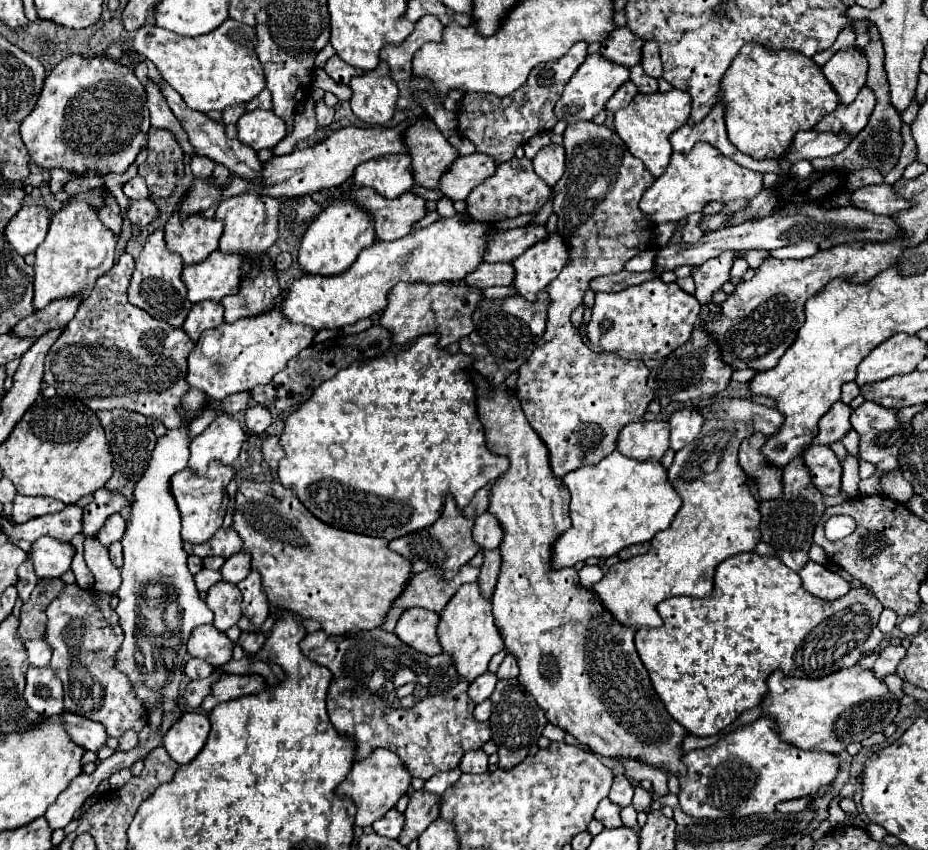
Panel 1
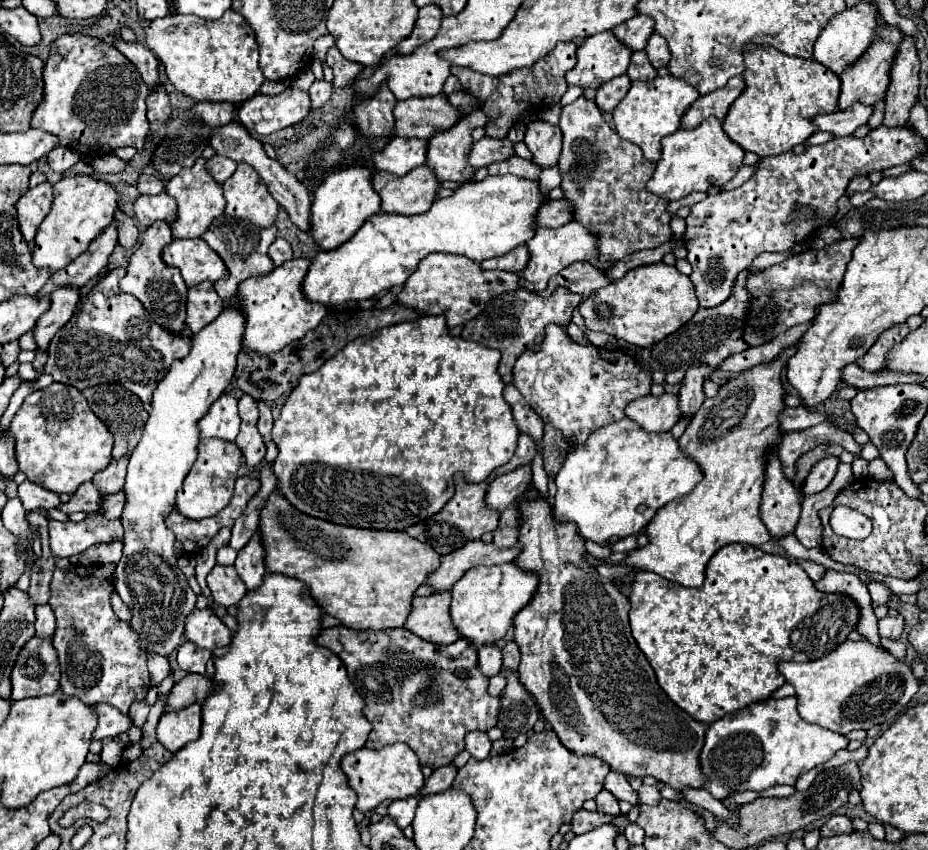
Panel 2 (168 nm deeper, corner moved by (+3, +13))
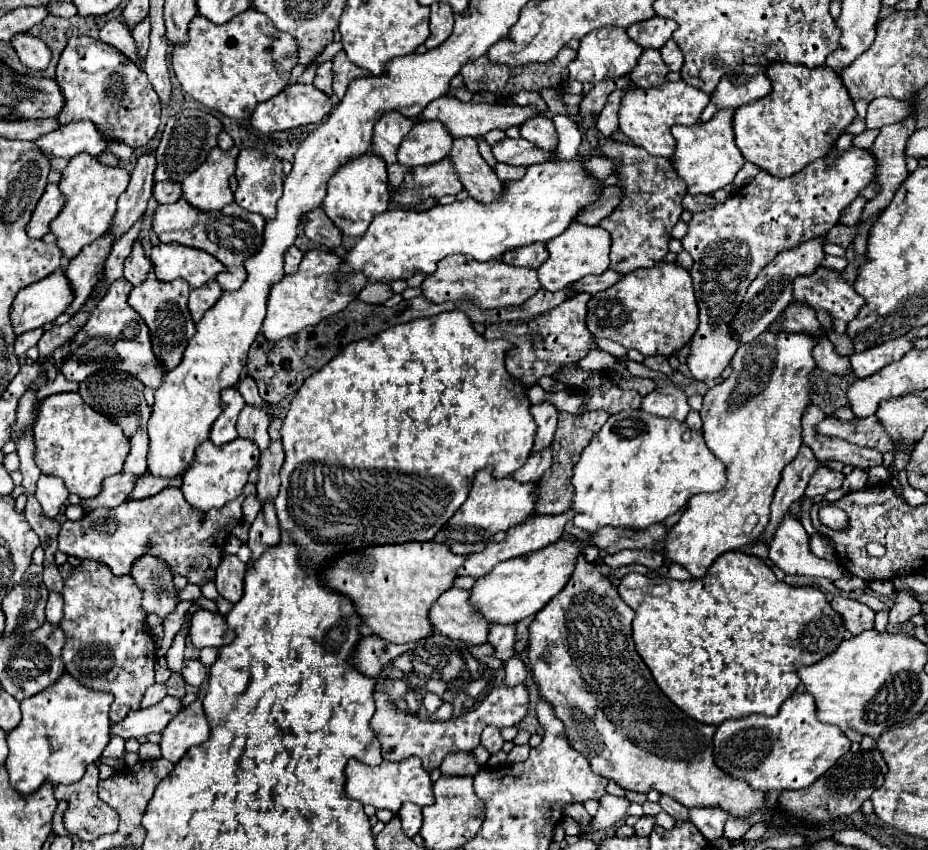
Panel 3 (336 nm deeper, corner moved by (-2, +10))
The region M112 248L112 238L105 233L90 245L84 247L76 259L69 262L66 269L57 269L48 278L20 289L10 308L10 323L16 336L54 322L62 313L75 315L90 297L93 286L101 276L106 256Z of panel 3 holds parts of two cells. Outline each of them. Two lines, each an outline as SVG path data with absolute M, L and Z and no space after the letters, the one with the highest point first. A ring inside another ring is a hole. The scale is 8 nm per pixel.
M105 233L101 238L84 247L81 254L70 261L69 266L64 269L70 290L73 291L73 299L64 311L67 315L75 315L90 297L98 276L101 276L110 248L112 248L112 238Z
M64 269L20 289L10 308L10 323L16 336L54 322L69 307L73 291Z

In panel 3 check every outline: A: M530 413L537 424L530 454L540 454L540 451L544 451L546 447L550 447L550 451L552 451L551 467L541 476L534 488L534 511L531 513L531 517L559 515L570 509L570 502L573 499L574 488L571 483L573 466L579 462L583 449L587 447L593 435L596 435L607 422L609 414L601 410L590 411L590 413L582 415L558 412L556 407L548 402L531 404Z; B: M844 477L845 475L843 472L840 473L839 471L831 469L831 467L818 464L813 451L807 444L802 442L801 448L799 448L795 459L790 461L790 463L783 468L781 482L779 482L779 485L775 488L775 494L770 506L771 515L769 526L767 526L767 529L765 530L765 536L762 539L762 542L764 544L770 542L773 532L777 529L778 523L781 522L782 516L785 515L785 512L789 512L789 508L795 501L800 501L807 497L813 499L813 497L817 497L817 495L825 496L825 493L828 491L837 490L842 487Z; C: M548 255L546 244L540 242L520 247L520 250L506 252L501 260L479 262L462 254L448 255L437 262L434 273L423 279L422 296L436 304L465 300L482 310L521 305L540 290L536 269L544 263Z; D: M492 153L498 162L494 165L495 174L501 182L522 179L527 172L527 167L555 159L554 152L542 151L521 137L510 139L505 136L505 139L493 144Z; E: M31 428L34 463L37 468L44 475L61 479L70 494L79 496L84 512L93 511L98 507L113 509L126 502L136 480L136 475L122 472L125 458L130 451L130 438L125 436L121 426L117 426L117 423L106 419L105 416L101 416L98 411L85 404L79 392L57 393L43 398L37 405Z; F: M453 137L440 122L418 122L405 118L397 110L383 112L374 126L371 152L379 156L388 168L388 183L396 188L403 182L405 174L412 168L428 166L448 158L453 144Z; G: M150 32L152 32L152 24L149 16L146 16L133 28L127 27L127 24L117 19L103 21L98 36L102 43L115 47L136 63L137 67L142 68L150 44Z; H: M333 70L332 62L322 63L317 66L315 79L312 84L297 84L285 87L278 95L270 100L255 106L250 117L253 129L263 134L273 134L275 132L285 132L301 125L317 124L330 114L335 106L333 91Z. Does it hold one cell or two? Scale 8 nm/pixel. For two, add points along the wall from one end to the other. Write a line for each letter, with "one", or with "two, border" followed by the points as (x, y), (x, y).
A: two, border (558, 412), (557, 423), (550, 446)
B: two, border (818, 464), (808, 480), (803, 493), (804, 497)
C: two, border (500, 261), (512, 266), (523, 266), (535, 270)
D: two, border (498, 162), (523, 165), (526, 168)
E: two, border (122, 472), (105, 477), (101, 481), (100, 489), (96, 493), (81, 500)
F: two, border (417, 121), (404, 135), (396, 151), (397, 161), (401, 165), (411, 168)
G: two, border (132, 28), (130, 34), (137, 52), (143, 58)
H: two, border (312, 83), (318, 90), (322, 90), (333, 97)

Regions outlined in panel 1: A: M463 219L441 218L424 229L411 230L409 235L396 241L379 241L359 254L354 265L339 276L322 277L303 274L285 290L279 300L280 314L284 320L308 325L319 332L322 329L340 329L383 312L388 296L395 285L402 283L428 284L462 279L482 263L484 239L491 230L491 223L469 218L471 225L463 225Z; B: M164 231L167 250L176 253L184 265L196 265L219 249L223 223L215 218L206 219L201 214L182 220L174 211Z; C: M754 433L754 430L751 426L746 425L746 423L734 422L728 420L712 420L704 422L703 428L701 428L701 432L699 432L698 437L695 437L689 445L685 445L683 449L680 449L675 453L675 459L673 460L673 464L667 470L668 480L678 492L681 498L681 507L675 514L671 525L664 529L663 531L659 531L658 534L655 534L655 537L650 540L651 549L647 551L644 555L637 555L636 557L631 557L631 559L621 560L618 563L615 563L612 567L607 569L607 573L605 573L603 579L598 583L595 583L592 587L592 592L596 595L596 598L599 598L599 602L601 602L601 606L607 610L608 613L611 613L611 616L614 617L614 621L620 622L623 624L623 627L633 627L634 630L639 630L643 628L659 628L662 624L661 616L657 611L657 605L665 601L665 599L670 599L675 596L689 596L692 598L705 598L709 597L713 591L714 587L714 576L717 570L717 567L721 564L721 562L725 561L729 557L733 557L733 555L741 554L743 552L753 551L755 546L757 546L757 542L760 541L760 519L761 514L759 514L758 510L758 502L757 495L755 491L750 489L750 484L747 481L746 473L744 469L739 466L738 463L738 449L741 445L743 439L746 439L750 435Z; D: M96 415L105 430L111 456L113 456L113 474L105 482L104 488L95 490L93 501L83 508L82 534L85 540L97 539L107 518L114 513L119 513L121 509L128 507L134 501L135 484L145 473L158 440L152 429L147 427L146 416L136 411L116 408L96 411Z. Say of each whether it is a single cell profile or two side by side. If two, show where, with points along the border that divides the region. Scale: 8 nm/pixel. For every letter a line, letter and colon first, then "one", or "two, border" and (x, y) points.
A: one
B: one
C: one
D: two, border (104, 488), (120, 493), (130, 502)

